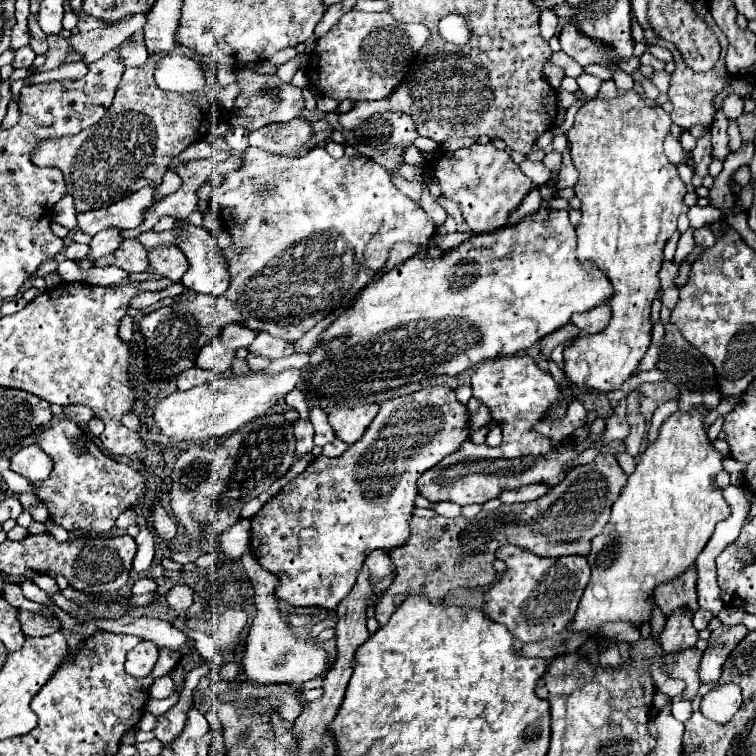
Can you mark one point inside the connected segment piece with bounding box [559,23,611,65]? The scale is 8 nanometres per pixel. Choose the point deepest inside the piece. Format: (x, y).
(582, 49)

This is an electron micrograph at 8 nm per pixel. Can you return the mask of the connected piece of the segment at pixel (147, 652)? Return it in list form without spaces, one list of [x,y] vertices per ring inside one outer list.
[[[141,641],[127,653],[125,671],[135,677],[145,677],[157,661],[157,645],[153,641]]]

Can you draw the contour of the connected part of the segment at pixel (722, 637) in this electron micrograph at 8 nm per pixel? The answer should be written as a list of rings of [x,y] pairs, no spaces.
[[[738,624],[735,627],[721,625],[715,629],[709,637],[709,647],[703,653],[703,665],[699,669],[701,683],[717,683],[721,677],[721,667],[723,661],[729,657],[731,651],[746,637],[749,630],[743,625]]]

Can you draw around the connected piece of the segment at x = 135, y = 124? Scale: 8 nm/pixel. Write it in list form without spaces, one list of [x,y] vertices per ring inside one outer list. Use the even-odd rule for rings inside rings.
[[[149,55],[141,67],[125,69],[121,81],[115,89],[115,99],[103,119],[97,125],[87,127],[73,137],[53,137],[41,141],[33,151],[33,163],[37,167],[53,165],[61,169],[69,195],[73,195],[77,211],[101,209],[111,203],[121,201],[123,197],[139,191],[141,187],[157,187],[167,171],[167,165],[173,157],[185,151],[191,143],[201,141],[213,127],[219,125],[221,107],[211,103],[205,95],[181,95],[171,91],[161,91],[154,79],[155,55]]]

